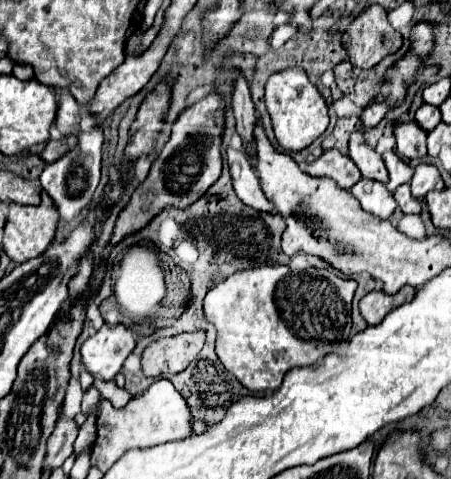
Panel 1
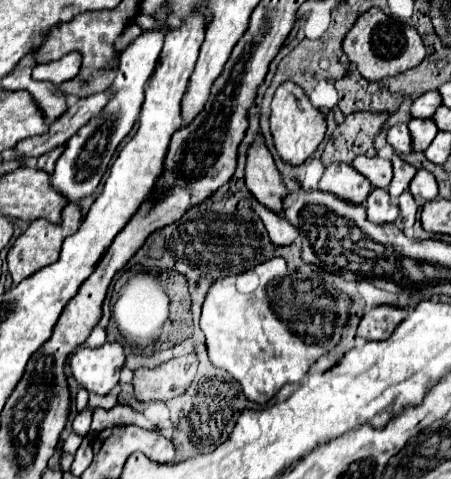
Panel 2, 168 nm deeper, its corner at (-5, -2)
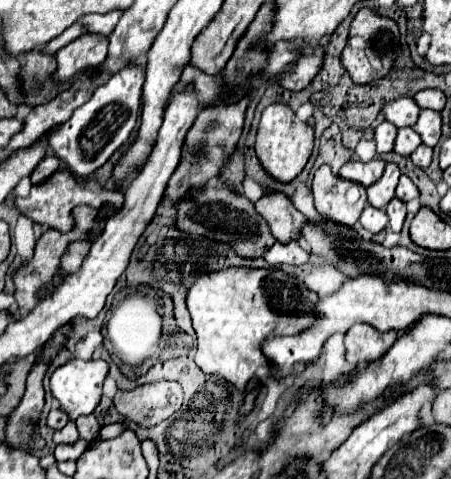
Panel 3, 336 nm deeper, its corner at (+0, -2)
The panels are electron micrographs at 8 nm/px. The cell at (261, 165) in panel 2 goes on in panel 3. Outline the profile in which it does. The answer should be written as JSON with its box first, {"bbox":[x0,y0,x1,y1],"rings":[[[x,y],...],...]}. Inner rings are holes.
{"bbox":[255,192,307,244],"rings":[[[279,192],[265,194],[259,202],[255,202],[255,208],[267,220],[273,236],[281,244],[297,240],[301,236],[301,228],[307,224],[307,218],[291,204],[285,194]]]}

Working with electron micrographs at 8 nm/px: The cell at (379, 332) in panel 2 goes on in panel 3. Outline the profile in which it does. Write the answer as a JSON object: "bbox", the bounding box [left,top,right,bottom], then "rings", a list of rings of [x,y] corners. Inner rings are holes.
{"bbox":[345,324,397,364],"rings":[[[355,324],[345,334],[345,358],[349,364],[379,360],[397,340],[397,332],[377,332],[369,324]]]}

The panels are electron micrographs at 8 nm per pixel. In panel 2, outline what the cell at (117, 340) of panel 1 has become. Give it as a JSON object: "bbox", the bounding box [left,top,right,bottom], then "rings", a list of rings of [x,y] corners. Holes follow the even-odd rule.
{"bbox":[70,342,126,394],"rings":[[[106,342],[98,348],[78,348],[70,366],[78,384],[88,392],[108,394],[118,384],[124,362],[126,346],[122,342]]]}

